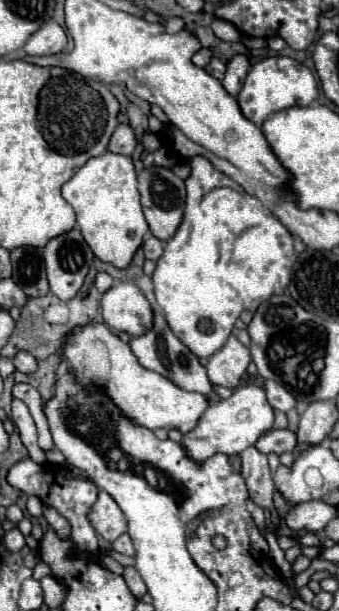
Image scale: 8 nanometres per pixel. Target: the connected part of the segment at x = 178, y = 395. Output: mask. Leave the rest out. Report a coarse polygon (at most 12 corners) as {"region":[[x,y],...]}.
{"region":[[105,325],[63,347],[77,381],[105,387],[147,429],[189,433],[209,397],[139,365]]}

